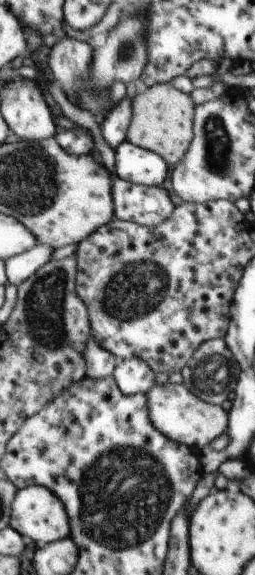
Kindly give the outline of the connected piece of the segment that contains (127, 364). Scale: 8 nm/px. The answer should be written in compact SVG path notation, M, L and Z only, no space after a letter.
M138 357L118 360L112 375L125 395L147 394L156 385L156 373Z

